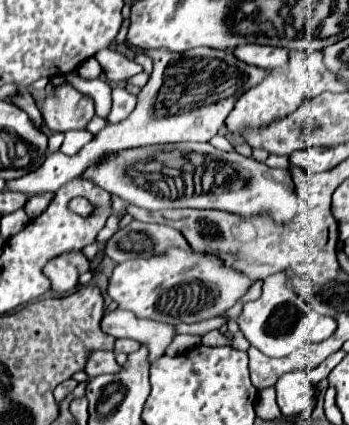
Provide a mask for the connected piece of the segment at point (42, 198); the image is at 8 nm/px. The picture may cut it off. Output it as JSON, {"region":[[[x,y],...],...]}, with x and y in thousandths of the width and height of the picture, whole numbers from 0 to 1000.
{"region":[[[109,454],[109,459],[80,464],[80,473],[74,473],[74,482],[69,482],[74,506],[80,506],[86,515],[120,506],[120,496],[143,482],[143,468],[149,468],[149,464],[155,464],[155,454]]]}

